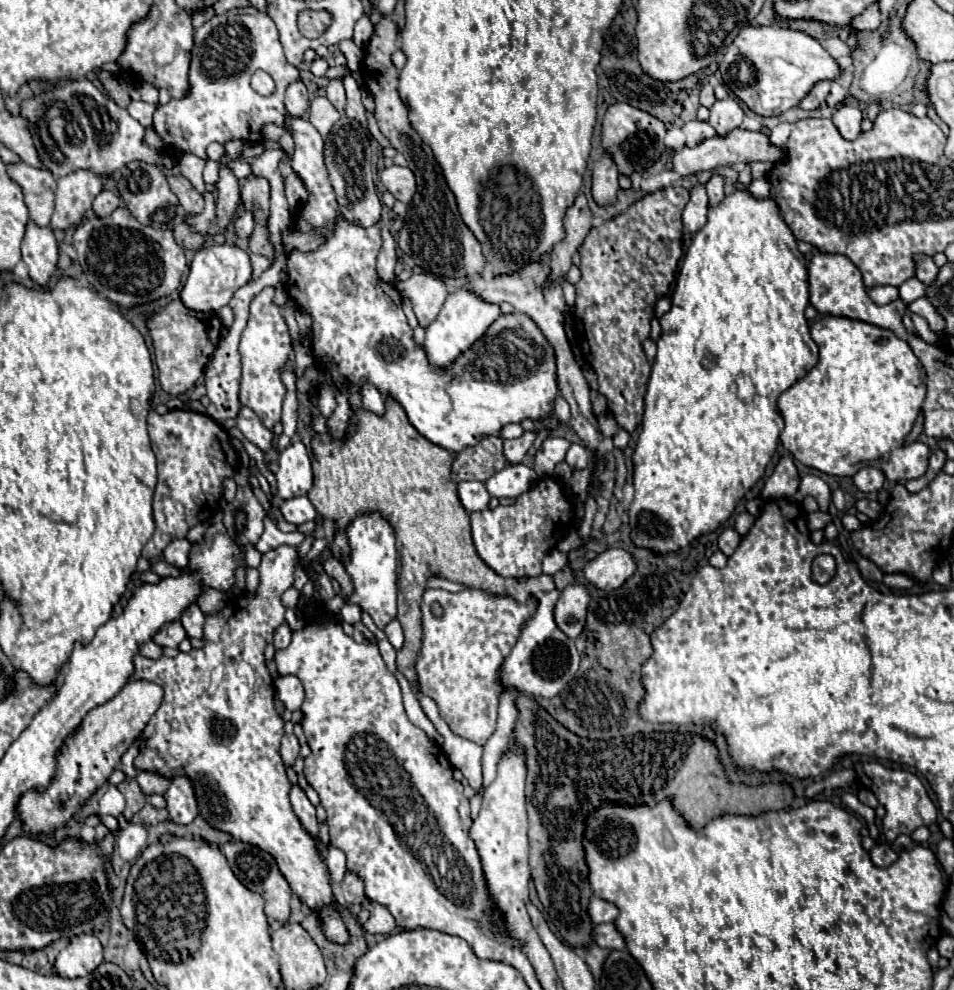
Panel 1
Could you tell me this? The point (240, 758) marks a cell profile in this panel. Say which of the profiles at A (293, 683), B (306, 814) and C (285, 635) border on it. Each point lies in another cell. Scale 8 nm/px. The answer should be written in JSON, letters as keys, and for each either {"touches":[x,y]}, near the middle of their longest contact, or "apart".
{"A":{"touches":[274,688]},"B":{"touches":[297,816]},"C":{"touches":[275,631]}}

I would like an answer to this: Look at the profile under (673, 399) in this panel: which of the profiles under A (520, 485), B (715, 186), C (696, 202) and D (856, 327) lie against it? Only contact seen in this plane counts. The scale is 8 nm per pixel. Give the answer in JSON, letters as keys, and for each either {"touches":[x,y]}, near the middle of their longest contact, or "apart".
{"A":"apart","B":{"touches":[718,202]},"C":{"touches":[704,224]},"D":{"touches":[797,381]}}

